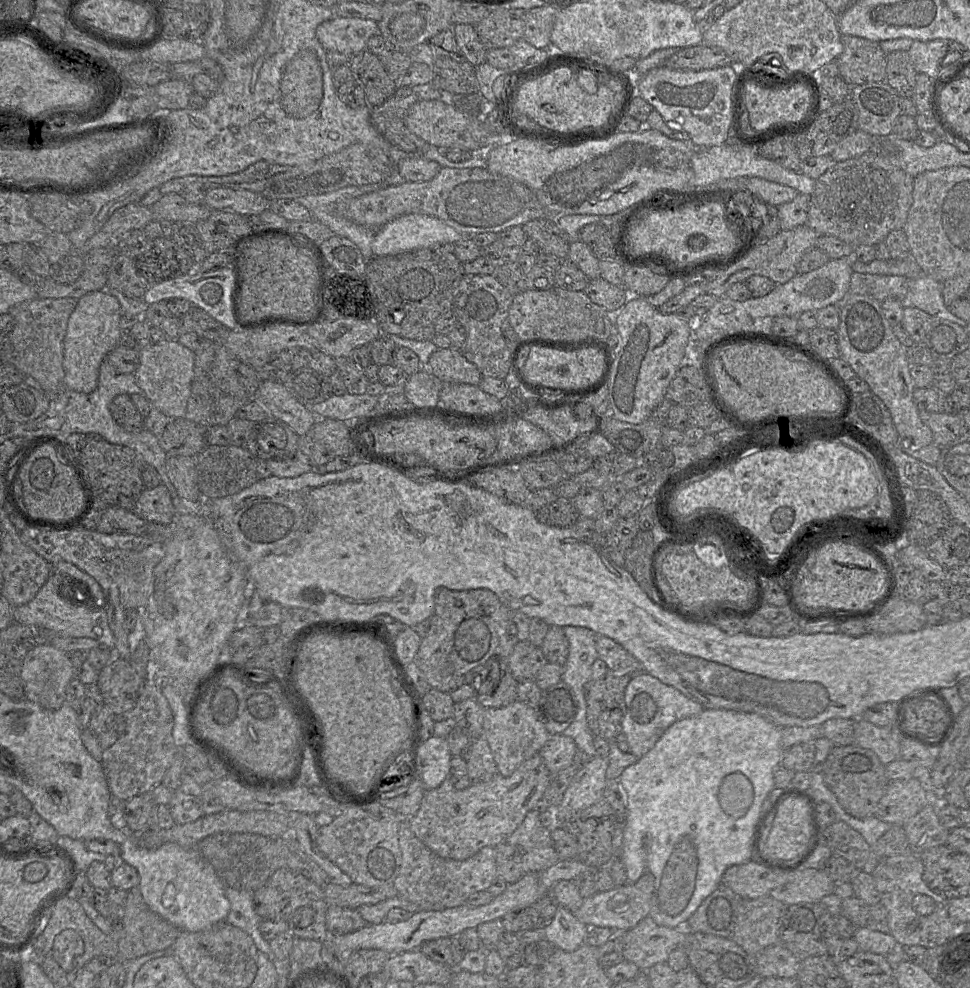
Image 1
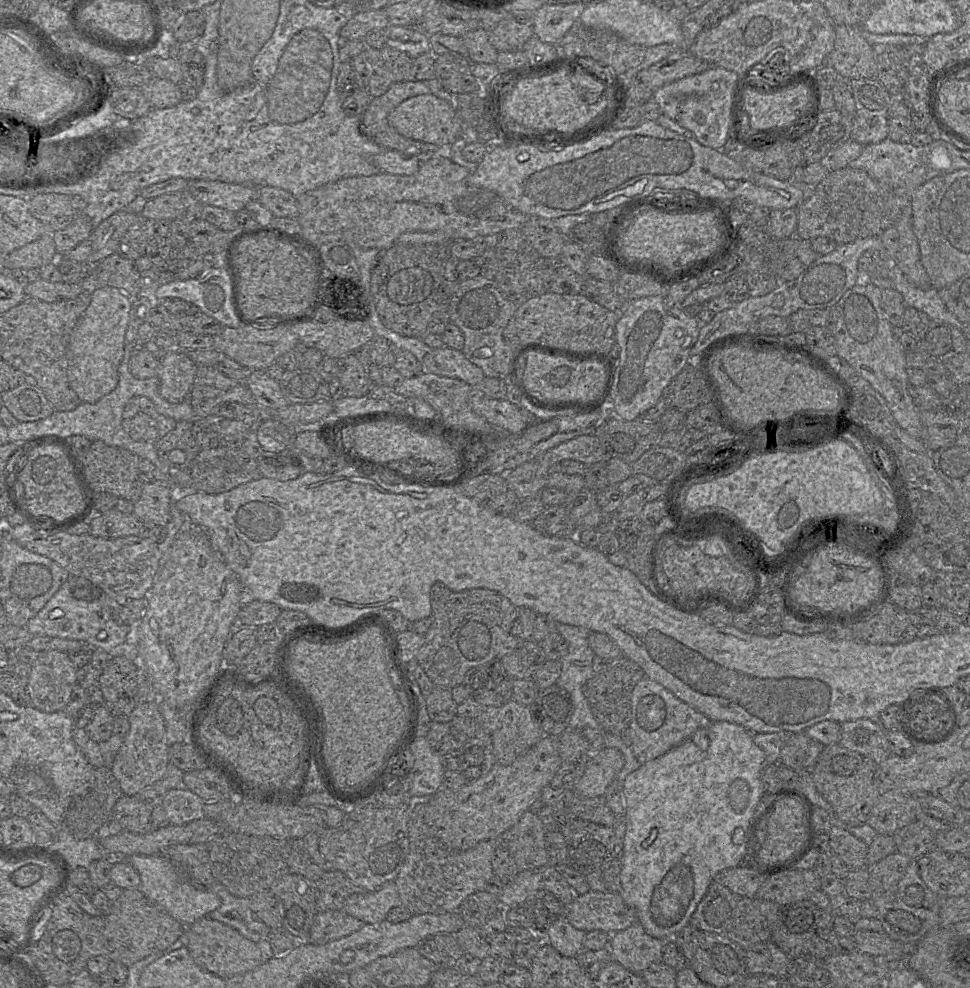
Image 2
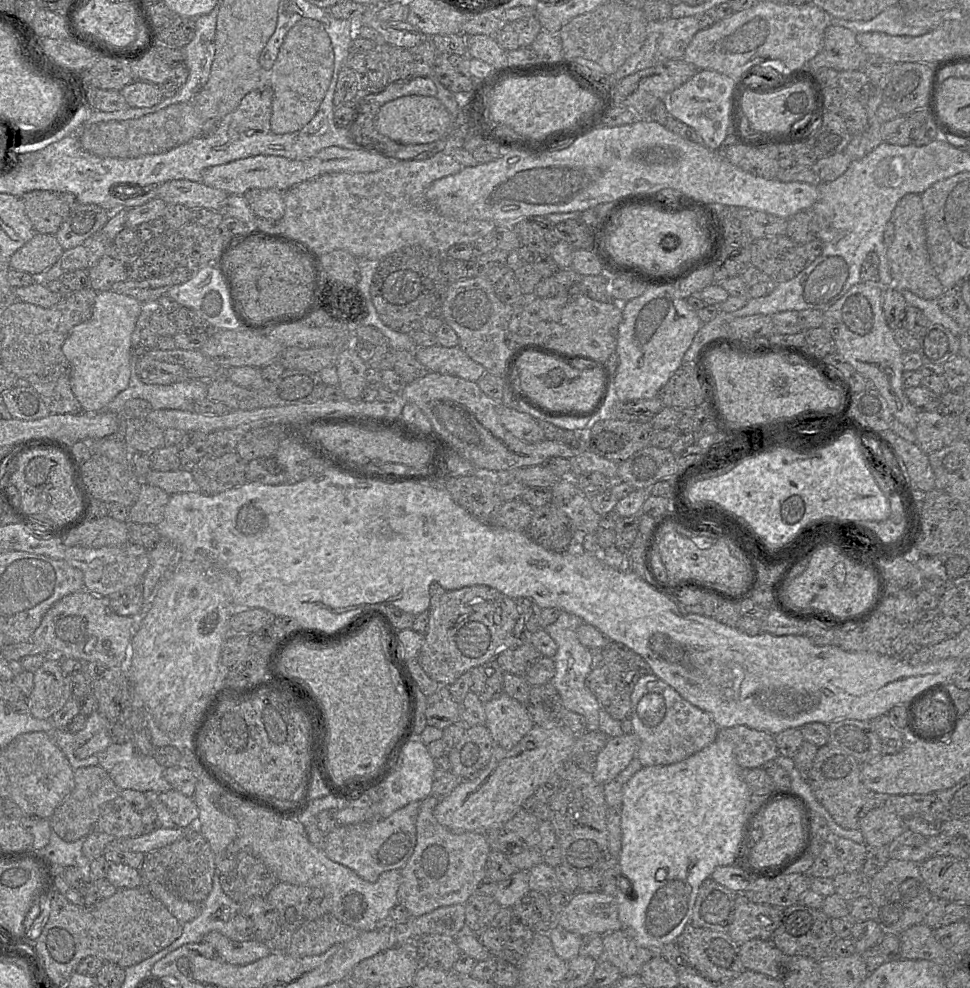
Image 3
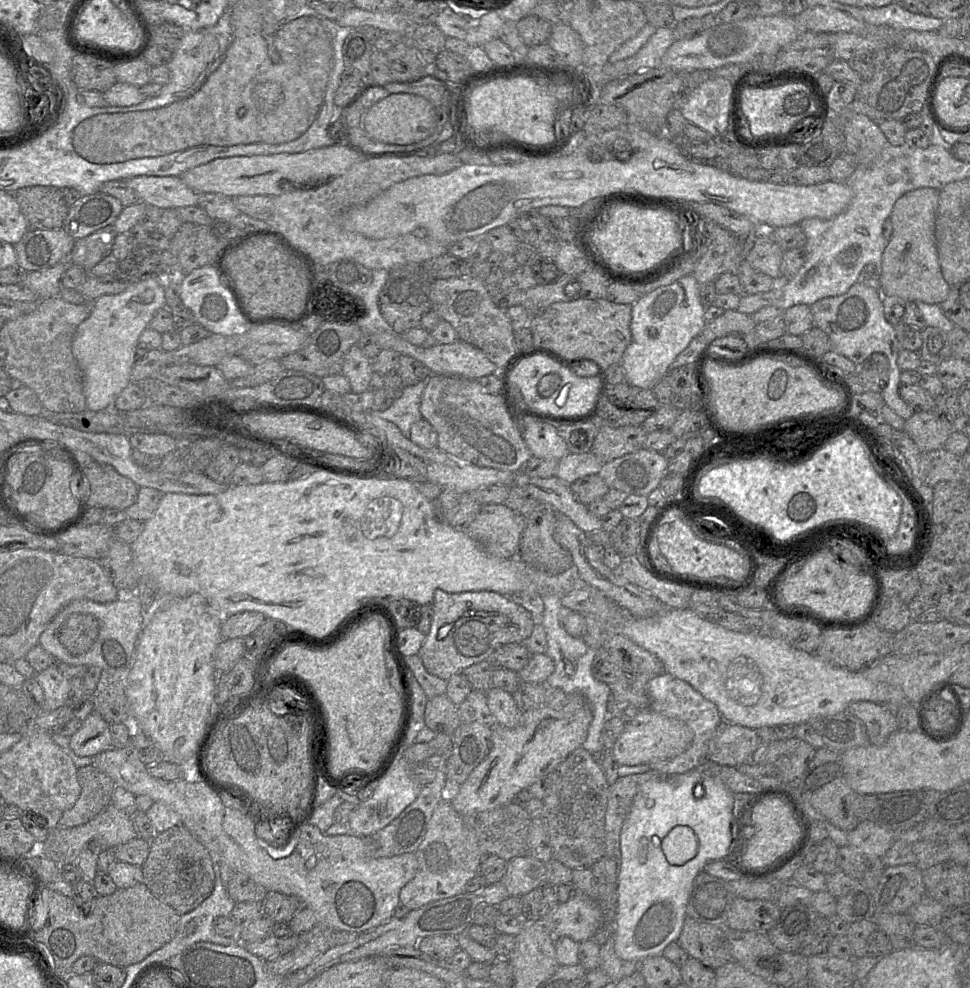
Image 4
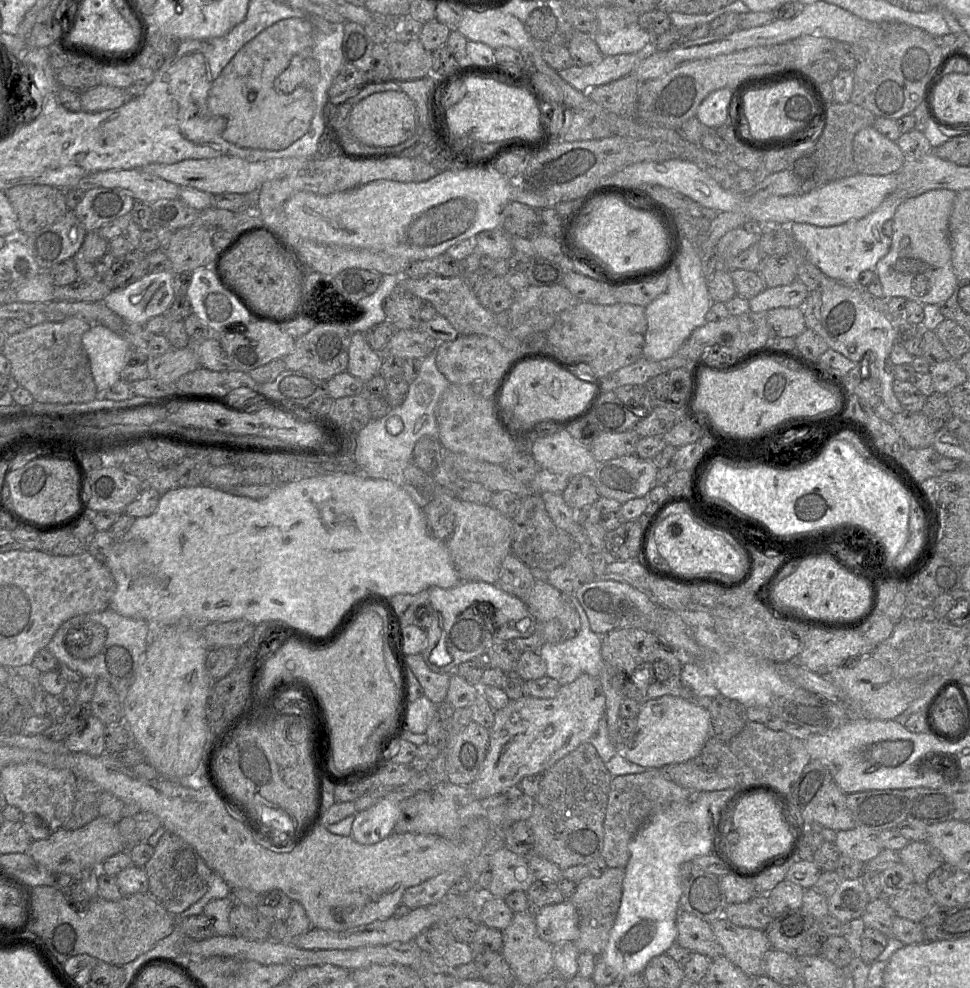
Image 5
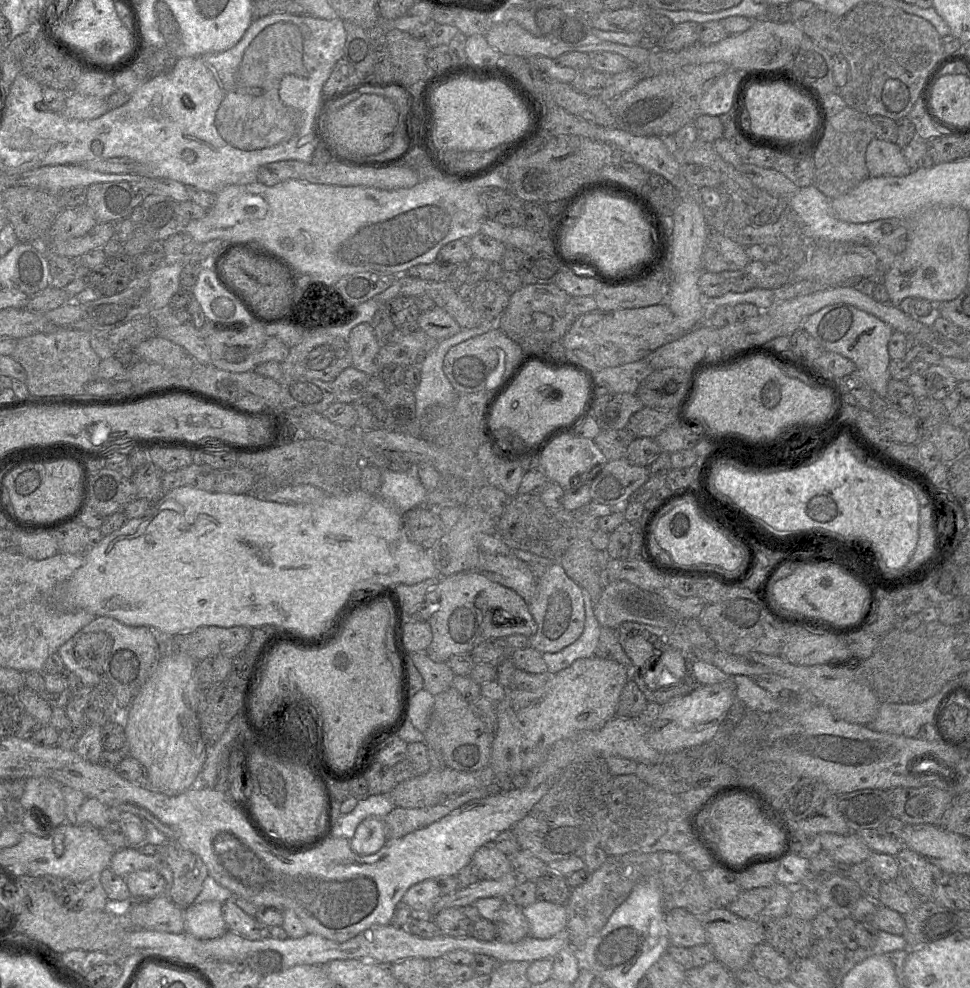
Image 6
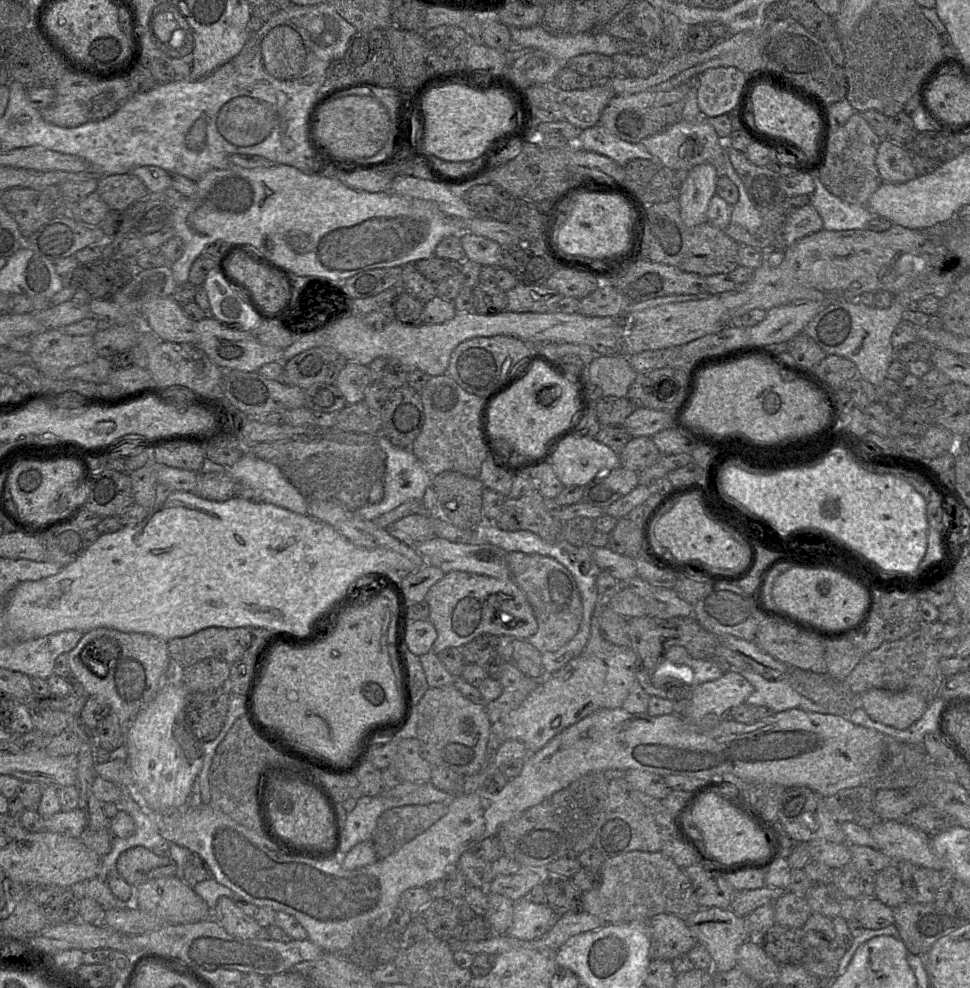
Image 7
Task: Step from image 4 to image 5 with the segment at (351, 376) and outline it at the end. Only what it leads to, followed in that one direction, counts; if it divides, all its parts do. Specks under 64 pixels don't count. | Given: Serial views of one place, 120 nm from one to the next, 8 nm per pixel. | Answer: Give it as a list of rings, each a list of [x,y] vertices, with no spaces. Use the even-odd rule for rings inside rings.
[[[354,333],[349,346],[347,372],[366,383],[379,374],[381,363],[382,355],[370,347],[364,334]]]

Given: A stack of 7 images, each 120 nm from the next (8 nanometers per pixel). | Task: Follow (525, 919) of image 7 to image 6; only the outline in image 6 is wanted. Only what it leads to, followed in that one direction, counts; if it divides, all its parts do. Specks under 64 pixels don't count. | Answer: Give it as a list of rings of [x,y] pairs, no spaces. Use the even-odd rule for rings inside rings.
[[[537,900],[522,908],[530,926],[530,936],[548,939],[566,930],[568,914],[565,905]]]

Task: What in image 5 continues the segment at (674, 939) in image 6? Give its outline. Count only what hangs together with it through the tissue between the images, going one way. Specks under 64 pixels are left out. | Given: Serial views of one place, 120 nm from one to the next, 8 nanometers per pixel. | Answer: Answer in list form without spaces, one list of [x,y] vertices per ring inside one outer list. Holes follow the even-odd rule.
[[[680,910],[676,917],[677,941],[679,945],[708,956],[710,959],[723,956],[711,924],[699,917]]]

